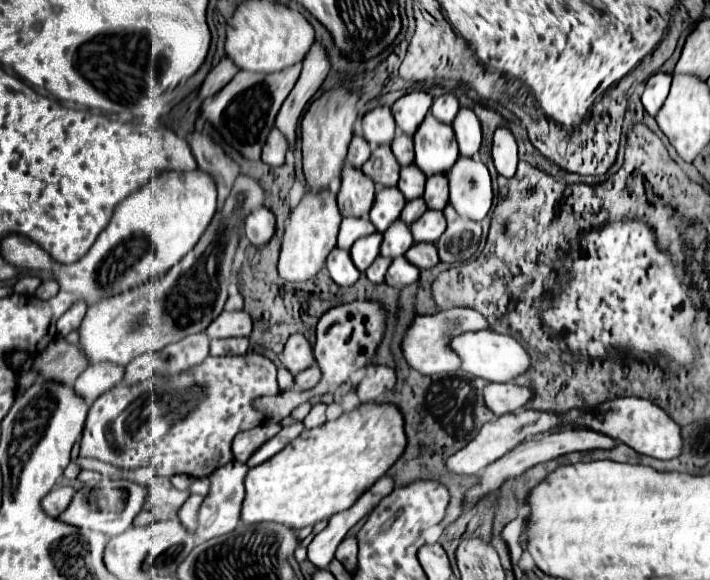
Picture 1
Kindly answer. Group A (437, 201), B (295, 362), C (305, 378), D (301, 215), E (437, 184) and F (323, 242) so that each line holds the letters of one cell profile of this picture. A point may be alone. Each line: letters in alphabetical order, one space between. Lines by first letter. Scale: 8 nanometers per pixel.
A E
B
C
D F

